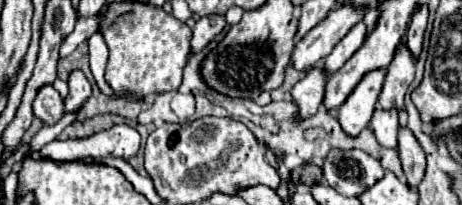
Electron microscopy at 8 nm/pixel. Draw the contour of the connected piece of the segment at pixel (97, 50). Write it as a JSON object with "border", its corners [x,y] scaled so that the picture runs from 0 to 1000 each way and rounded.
{"border":[[[208,156],[203,176],[195,176],[190,215],[195,215],[195,341],[203,361],[203,390],[208,390],[212,429],[216,429],[216,449],[225,468],[255,478],[255,459],[238,429],[238,410],[225,380],[225,332],[229,332],[229,293],[234,293],[234,224],[229,224],[221,166]]]}

